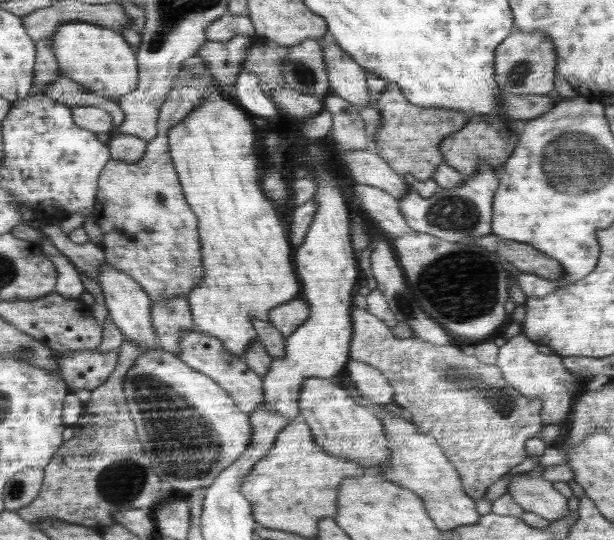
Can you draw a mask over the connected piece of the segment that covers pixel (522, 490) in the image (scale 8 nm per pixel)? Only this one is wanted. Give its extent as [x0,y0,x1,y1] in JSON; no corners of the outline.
[508,474,567,522]

